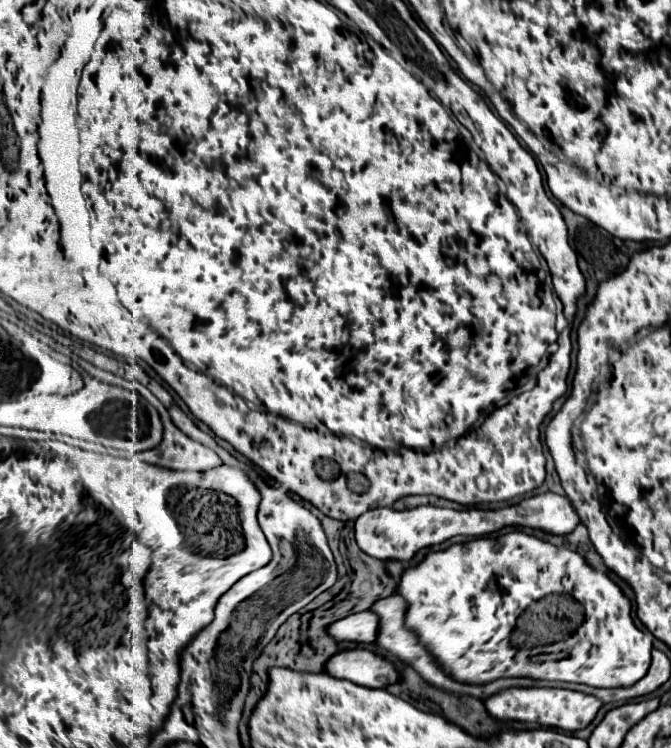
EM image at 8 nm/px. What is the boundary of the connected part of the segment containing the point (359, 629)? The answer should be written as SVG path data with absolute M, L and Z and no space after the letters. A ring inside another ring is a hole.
M362 611L330 623L326 631L336 641L372 643L376 637L376 629L378 629L378 617L372 611Z

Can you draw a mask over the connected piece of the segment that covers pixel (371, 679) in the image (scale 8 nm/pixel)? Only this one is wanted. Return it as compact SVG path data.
M348 649L332 655L326 661L324 671L330 677L348 679L370 689L384 689L400 679L400 673L392 663L366 649Z

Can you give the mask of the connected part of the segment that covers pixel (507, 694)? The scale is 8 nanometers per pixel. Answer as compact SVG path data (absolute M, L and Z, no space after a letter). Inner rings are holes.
M546 687L500 691L494 697L490 697L484 705L492 719L538 723L542 727L552 727L552 729L560 729L560 731L584 729L586 725L590 725L590 721L596 717L598 709L602 707L600 699L596 699L594 695L586 695L586 693L570 691L570 689L546 689Z

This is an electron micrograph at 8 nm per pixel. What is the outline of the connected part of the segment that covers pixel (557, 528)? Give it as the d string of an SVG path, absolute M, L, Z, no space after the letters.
M552 491L502 509L506 509L506 525L534 527L554 535L568 535L580 523L580 515L572 507L572 501Z

